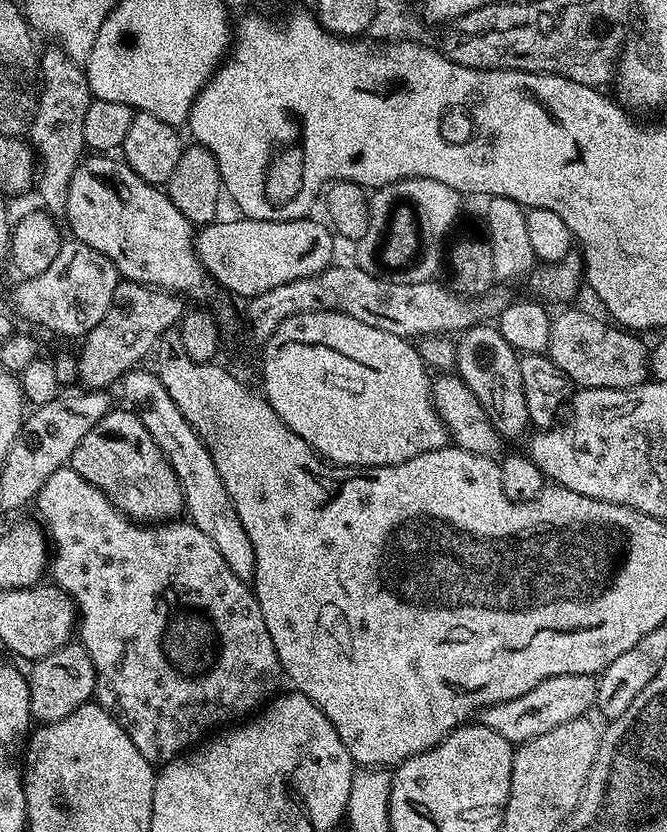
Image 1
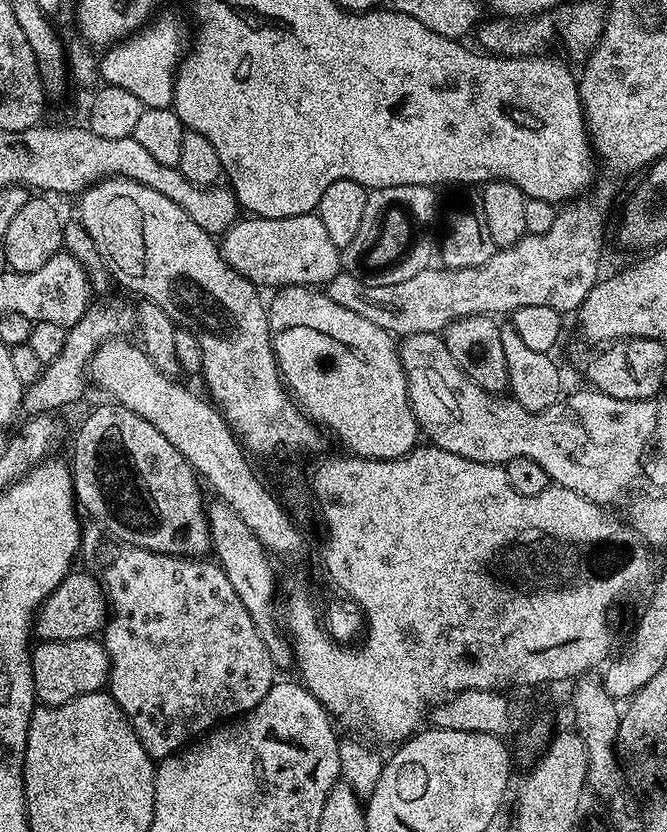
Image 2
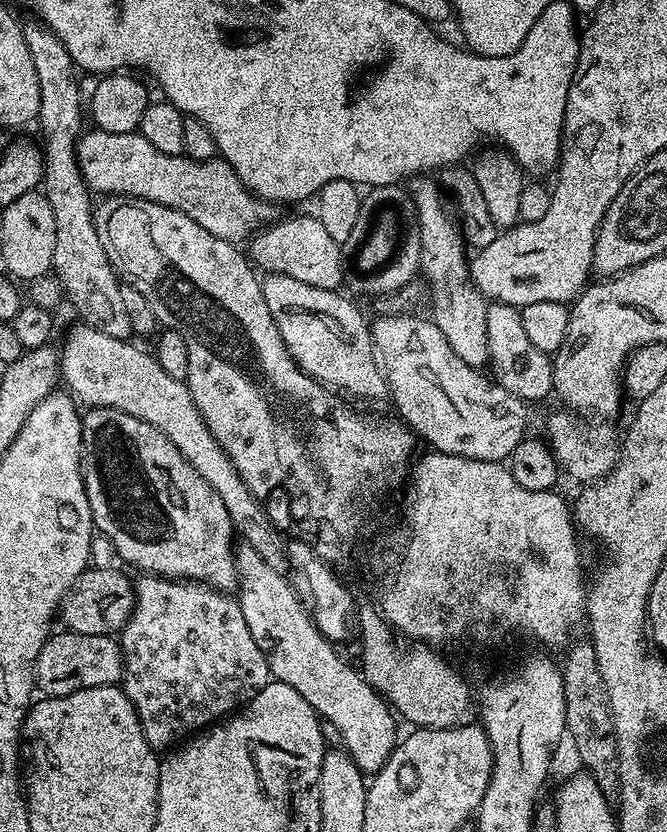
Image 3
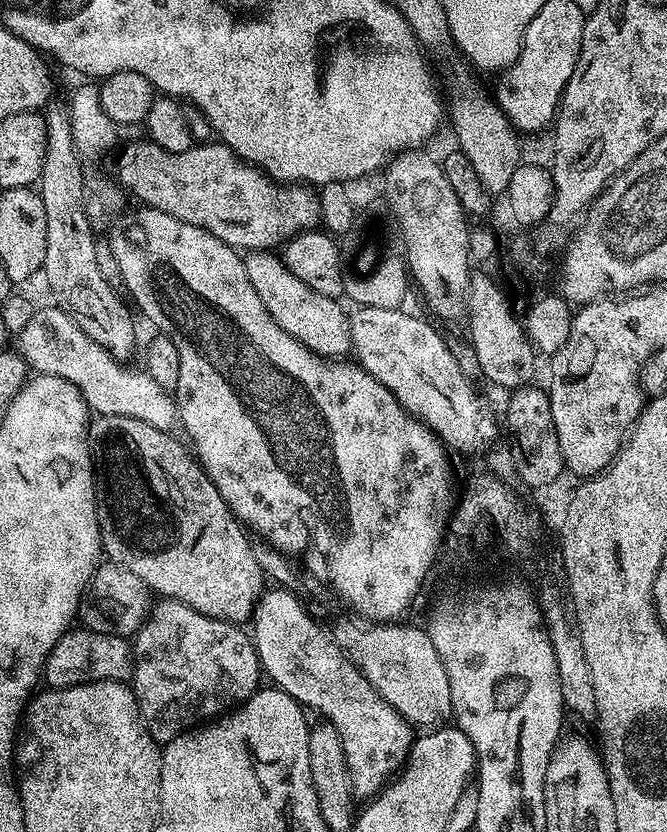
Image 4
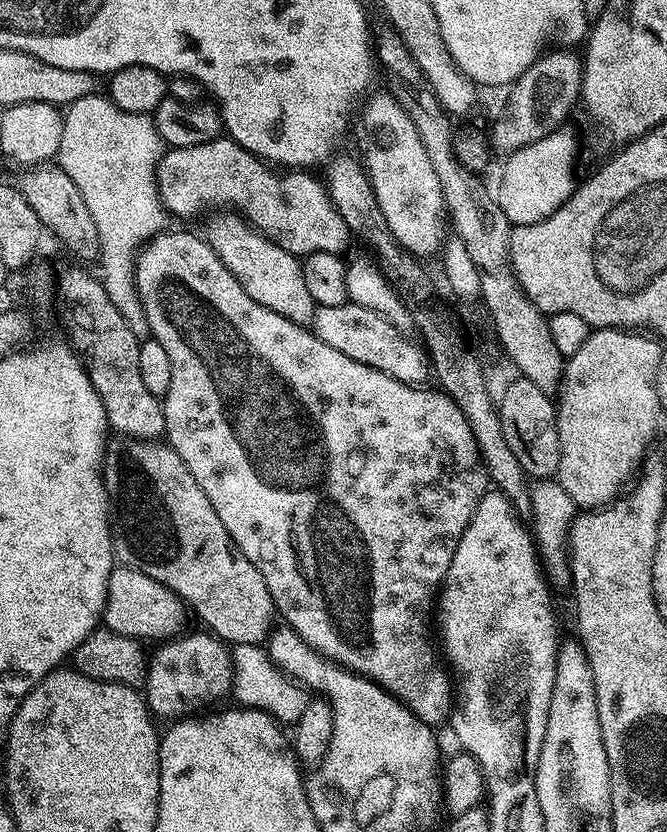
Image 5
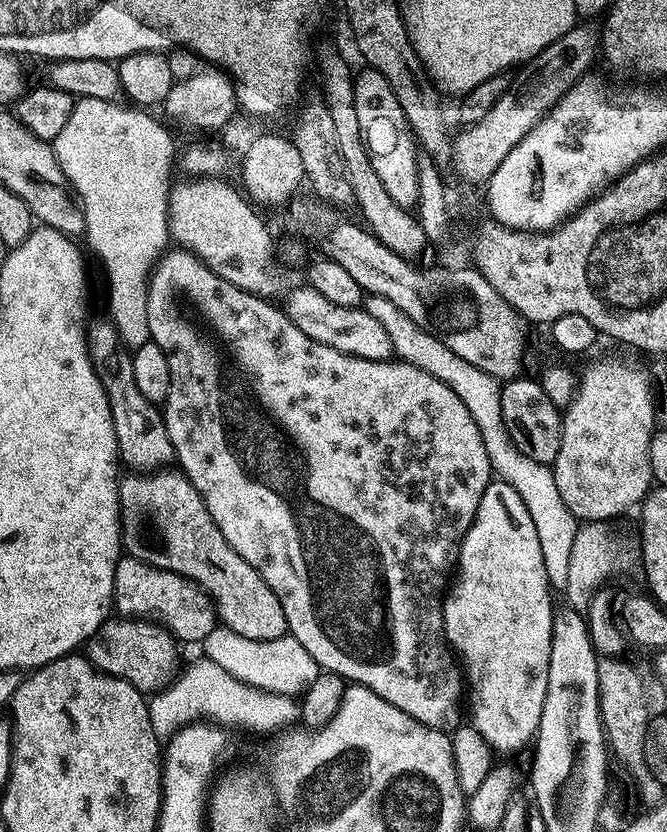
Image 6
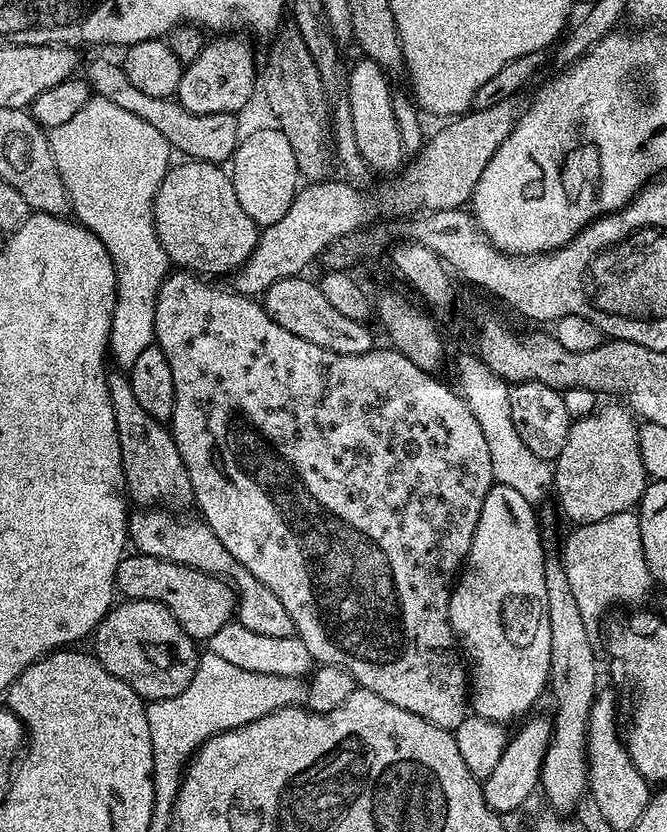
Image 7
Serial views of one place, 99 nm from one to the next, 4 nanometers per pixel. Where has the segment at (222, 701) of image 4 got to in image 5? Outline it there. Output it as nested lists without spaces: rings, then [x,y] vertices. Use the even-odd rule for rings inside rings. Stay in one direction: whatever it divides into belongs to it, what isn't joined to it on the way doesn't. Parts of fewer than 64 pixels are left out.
[[[199,630],[200,632],[192,632],[189,636],[185,634],[177,635],[175,638],[169,638],[159,645],[160,648],[156,653],[151,653],[150,659],[146,664],[146,671],[144,673],[144,679],[142,681],[142,695],[147,703],[149,712],[152,713],[153,717],[159,718],[160,716],[164,719],[164,722],[175,722],[181,718],[187,717],[189,714],[199,713],[207,704],[212,704],[215,700],[220,700],[224,695],[233,691],[233,653],[230,651],[229,645],[225,641],[221,640],[218,636],[213,636],[211,632],[207,630]]]

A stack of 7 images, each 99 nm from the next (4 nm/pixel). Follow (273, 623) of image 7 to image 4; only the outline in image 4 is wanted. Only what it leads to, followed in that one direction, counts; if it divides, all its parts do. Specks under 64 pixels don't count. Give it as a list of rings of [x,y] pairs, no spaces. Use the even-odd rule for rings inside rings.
[[[96,416],[89,423],[88,442],[96,478],[96,513],[103,555],[111,563],[130,570],[130,574],[138,574],[157,597],[189,604],[215,620],[247,625],[266,588],[256,548],[248,541],[244,525],[228,509],[222,494],[218,494],[214,482],[200,467],[199,460],[172,434],[150,426],[150,422],[125,416]]]

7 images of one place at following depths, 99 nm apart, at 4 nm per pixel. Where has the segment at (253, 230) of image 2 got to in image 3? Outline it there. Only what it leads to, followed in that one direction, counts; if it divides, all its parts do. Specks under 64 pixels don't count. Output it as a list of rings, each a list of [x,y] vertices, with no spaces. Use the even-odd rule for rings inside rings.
[[[315,215],[283,218],[259,229],[251,237],[250,260],[257,269],[265,268],[265,273],[277,272],[286,278],[298,278],[306,286],[318,286],[322,290],[337,291],[344,280],[346,257],[342,245],[330,238],[329,232]]]

